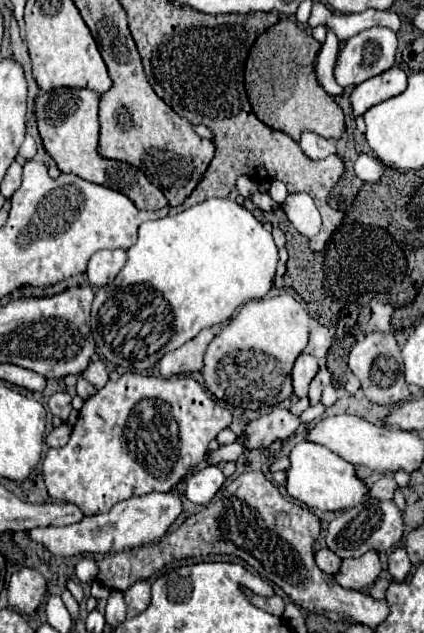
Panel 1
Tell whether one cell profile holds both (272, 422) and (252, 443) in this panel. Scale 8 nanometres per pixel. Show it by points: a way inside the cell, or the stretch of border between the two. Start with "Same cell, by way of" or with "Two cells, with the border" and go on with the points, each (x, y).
Same cell, by way of (268, 433)

